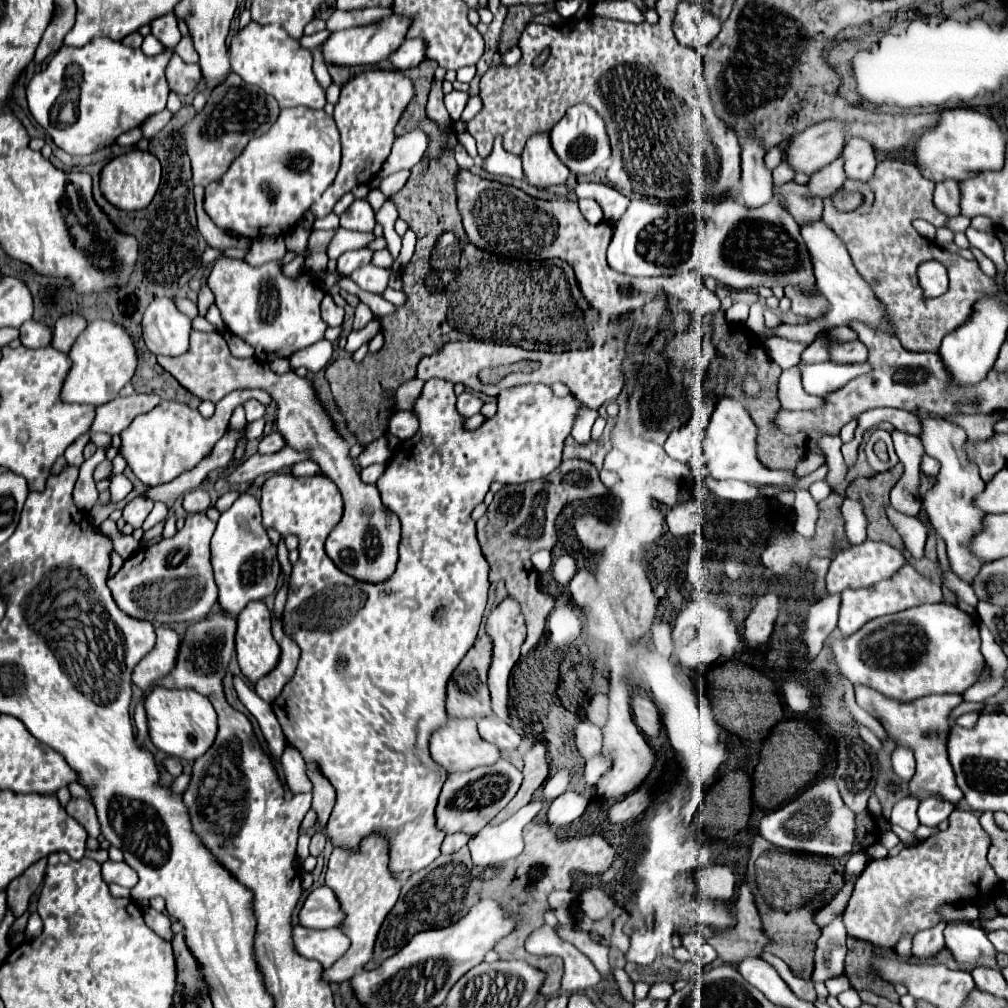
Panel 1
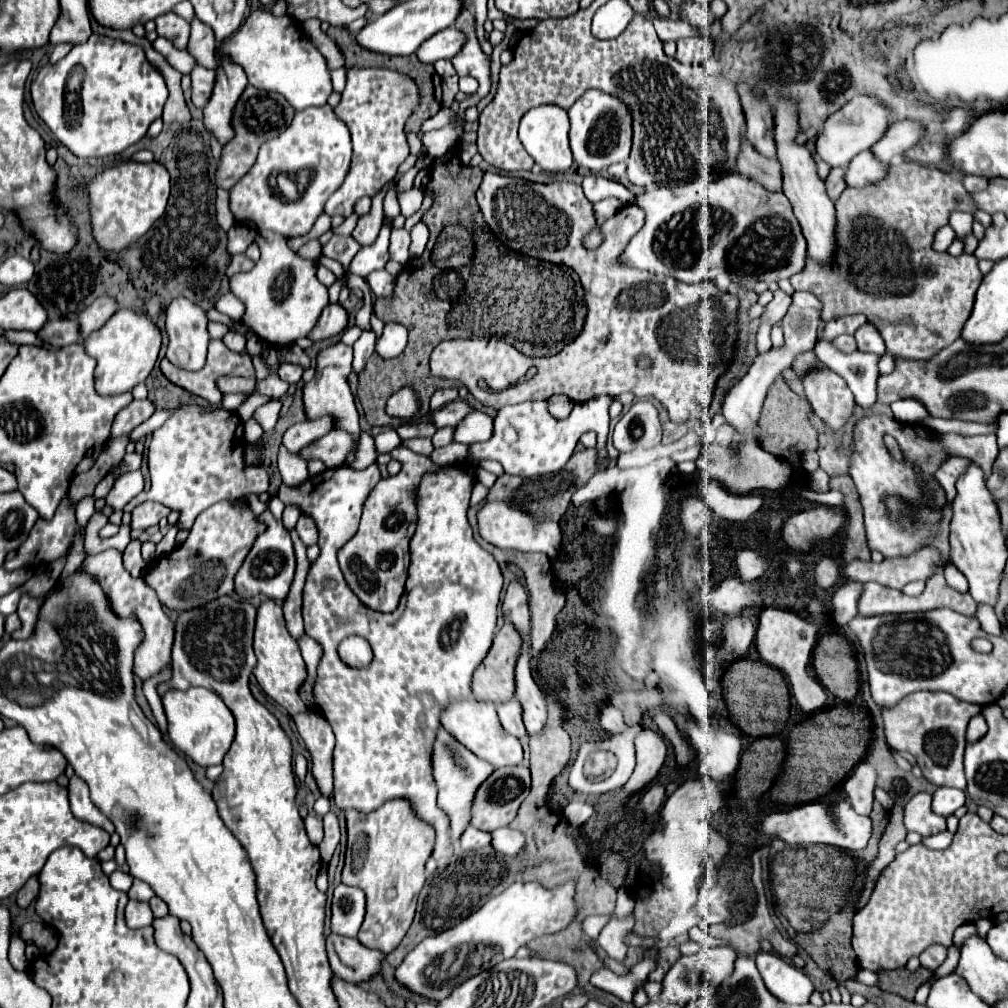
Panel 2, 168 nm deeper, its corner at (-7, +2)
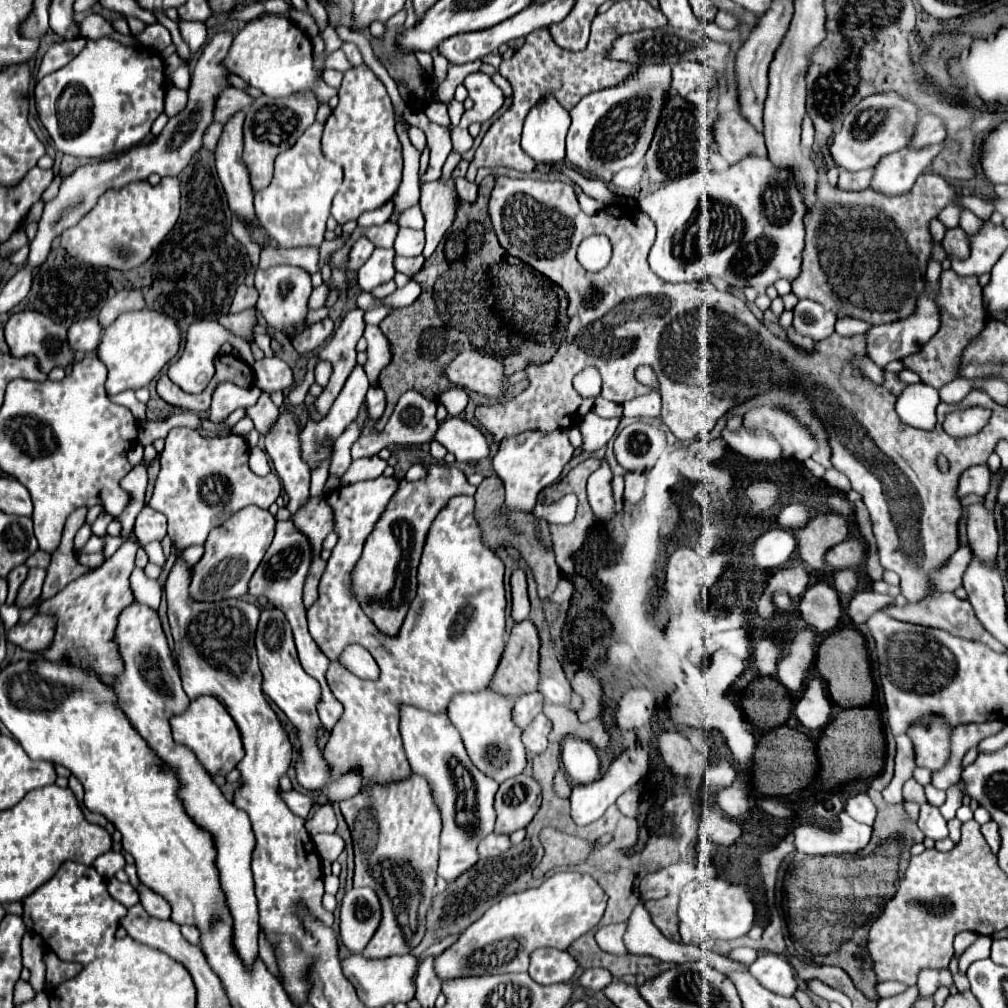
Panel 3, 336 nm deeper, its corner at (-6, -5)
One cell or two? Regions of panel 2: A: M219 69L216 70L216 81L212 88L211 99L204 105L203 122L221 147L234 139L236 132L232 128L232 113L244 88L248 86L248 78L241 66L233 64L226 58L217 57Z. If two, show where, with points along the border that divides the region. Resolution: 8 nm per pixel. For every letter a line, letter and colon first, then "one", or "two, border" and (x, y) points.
A: one

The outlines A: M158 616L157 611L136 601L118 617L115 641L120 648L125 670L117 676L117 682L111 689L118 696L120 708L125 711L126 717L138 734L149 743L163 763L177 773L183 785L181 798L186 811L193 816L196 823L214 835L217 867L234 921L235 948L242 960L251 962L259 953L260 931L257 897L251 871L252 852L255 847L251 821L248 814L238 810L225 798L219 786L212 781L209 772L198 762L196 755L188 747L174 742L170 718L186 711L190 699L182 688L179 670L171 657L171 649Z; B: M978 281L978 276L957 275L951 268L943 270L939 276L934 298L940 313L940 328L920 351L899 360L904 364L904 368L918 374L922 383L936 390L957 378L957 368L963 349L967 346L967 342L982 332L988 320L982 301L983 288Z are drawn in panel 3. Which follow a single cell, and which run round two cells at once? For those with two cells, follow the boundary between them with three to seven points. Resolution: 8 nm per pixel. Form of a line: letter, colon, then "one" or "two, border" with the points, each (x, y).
A: one
B: one

